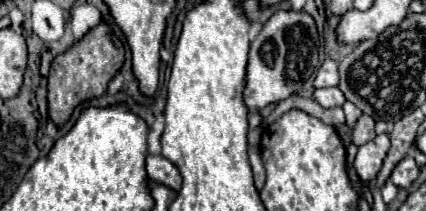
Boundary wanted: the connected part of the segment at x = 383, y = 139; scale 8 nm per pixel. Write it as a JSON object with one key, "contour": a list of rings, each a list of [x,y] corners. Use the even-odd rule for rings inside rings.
{"contour":[[[378,135],[374,141],[368,141],[366,145],[362,145],[358,149],[354,167],[360,175],[360,179],[364,179],[364,181],[374,181],[376,179],[388,149],[390,149],[388,135]]]}

